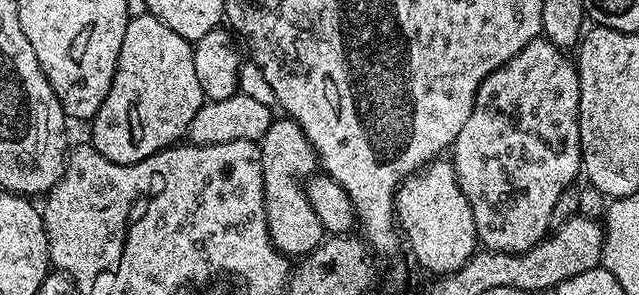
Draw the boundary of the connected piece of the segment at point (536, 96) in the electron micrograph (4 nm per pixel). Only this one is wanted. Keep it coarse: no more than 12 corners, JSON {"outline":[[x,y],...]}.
{"outline":[[490,73],[450,162],[477,240],[526,253],[581,174],[580,73]]}

